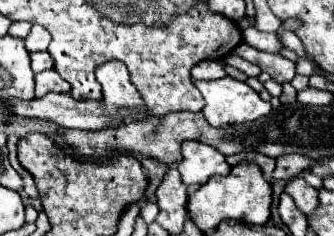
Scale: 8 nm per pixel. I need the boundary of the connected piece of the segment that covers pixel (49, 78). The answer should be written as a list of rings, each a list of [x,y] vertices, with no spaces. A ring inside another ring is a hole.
[[[54,68],[36,74],[36,96],[44,96],[48,92],[70,92],[70,84],[62,80]]]

